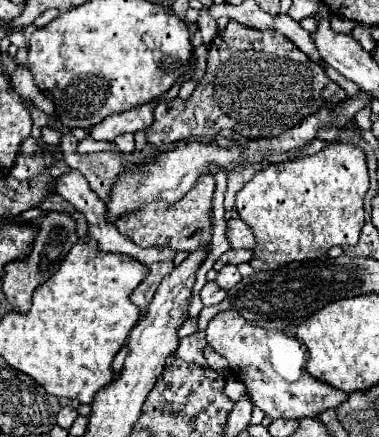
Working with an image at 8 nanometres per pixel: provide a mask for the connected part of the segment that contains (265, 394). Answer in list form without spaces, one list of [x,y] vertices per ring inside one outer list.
[[[232,309],[222,311],[212,319],[206,335],[208,345],[230,363],[230,371],[246,385],[254,405],[272,419],[318,417],[326,409],[336,409],[348,399],[344,391],[336,391],[326,383],[320,383],[304,369],[304,357],[308,357],[306,347],[292,335],[276,329],[260,329],[236,315]]]

